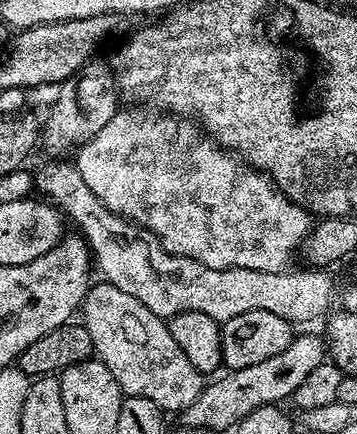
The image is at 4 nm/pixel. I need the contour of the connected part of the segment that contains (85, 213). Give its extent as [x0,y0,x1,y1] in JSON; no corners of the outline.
[35,160,337,323]

